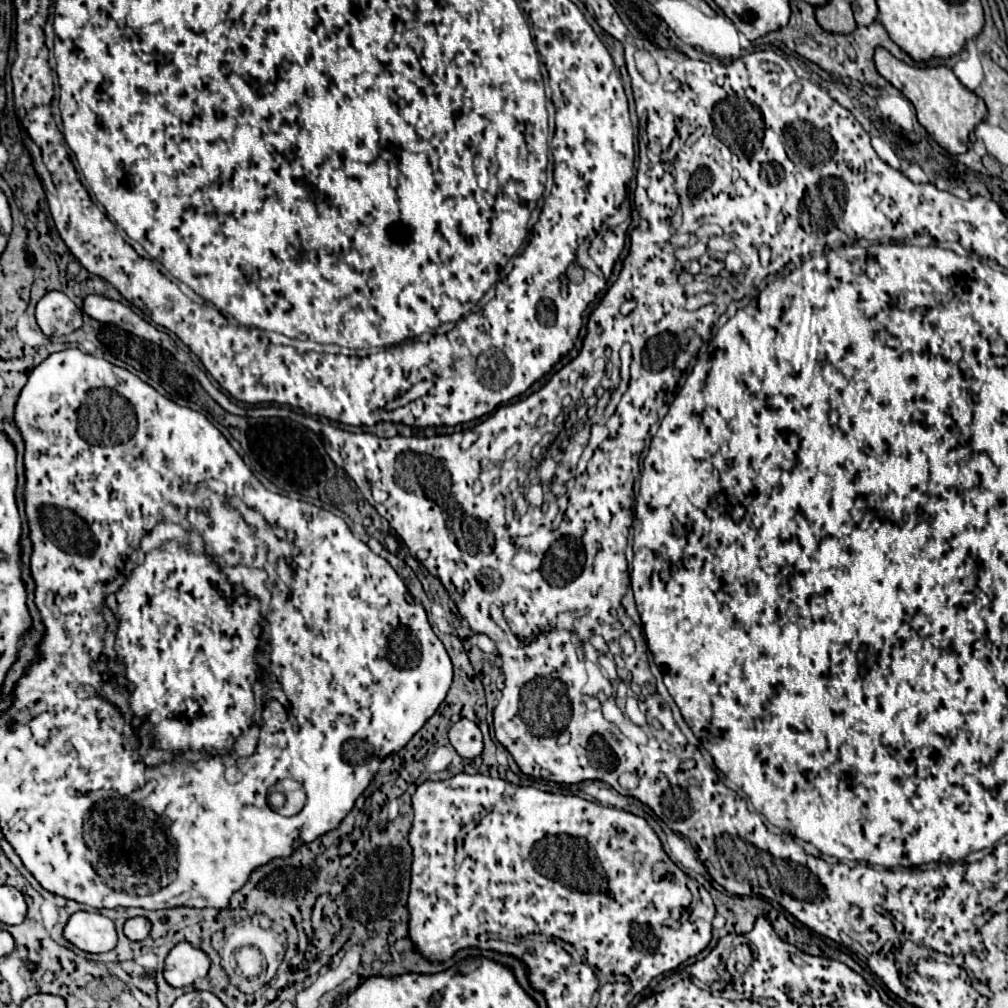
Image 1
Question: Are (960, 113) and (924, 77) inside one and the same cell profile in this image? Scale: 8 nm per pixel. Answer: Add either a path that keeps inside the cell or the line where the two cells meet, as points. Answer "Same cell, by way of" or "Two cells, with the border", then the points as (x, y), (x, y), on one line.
Same cell, by way of (958, 119)

